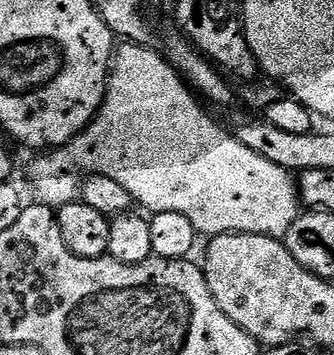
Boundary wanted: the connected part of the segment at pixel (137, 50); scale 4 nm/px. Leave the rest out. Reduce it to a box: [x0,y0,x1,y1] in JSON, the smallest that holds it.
[26,43,302,239]

